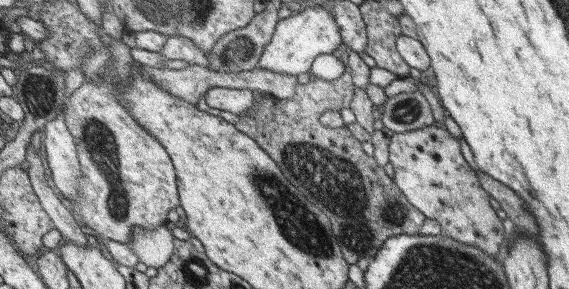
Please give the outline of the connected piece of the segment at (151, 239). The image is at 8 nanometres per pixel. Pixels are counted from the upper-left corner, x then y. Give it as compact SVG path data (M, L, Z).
M163 225L157 229L151 229L149 234L139 234L129 243L129 247L139 261L159 269L171 256L173 239L170 229Z

